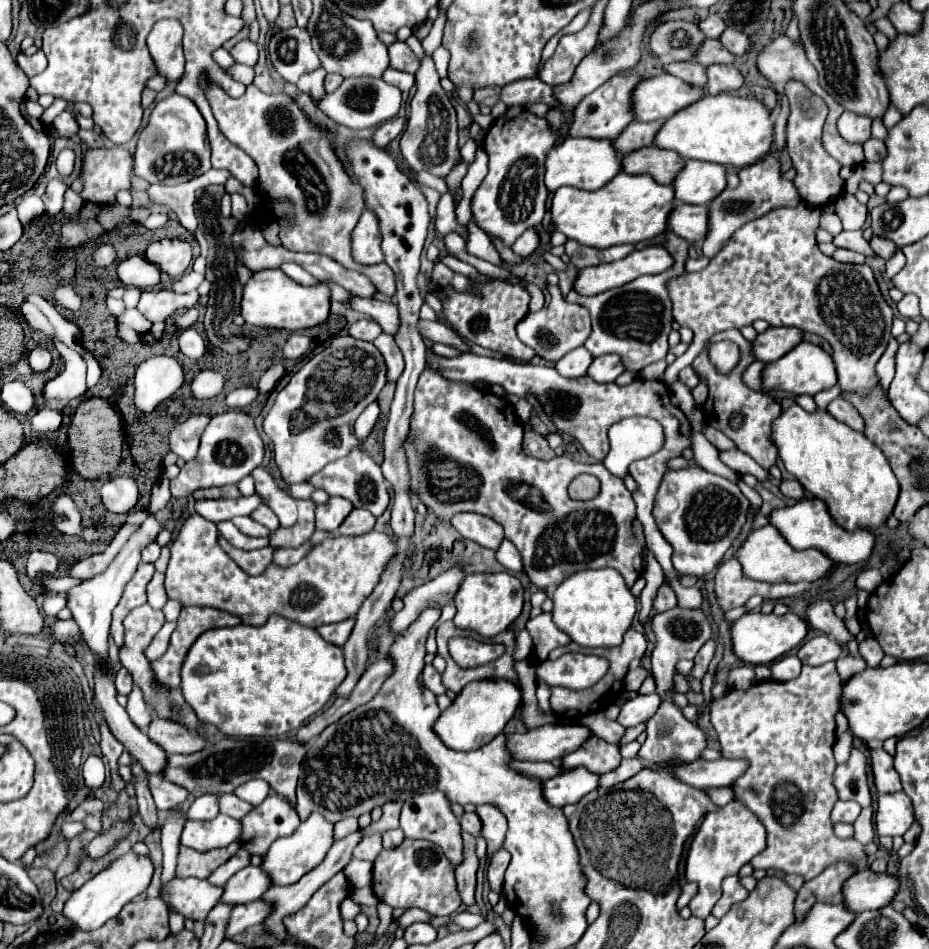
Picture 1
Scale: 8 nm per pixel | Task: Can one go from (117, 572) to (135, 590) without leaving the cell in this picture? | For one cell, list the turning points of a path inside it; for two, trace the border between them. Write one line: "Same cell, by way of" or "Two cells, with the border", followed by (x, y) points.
Two cells, with the border (110, 637), (113, 610), (121, 600), (124, 587), (131, 580), (132, 575), (135, 575), (138, 565), (142, 561)

